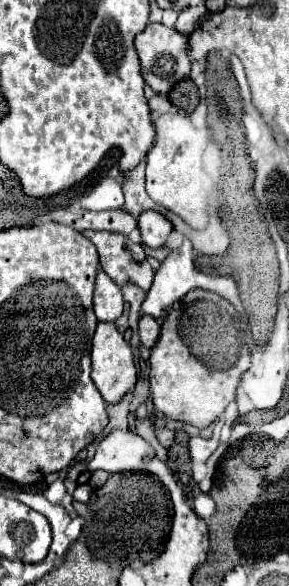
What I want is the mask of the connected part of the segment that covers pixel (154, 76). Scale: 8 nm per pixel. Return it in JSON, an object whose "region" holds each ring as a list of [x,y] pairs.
{"region":[[[149,23],[137,37],[135,37],[135,49],[141,59],[141,73],[145,83],[157,93],[167,97],[173,85],[189,77],[191,73],[191,59],[187,55],[189,47],[189,37],[177,33],[175,29],[169,29],[161,23]]]}

